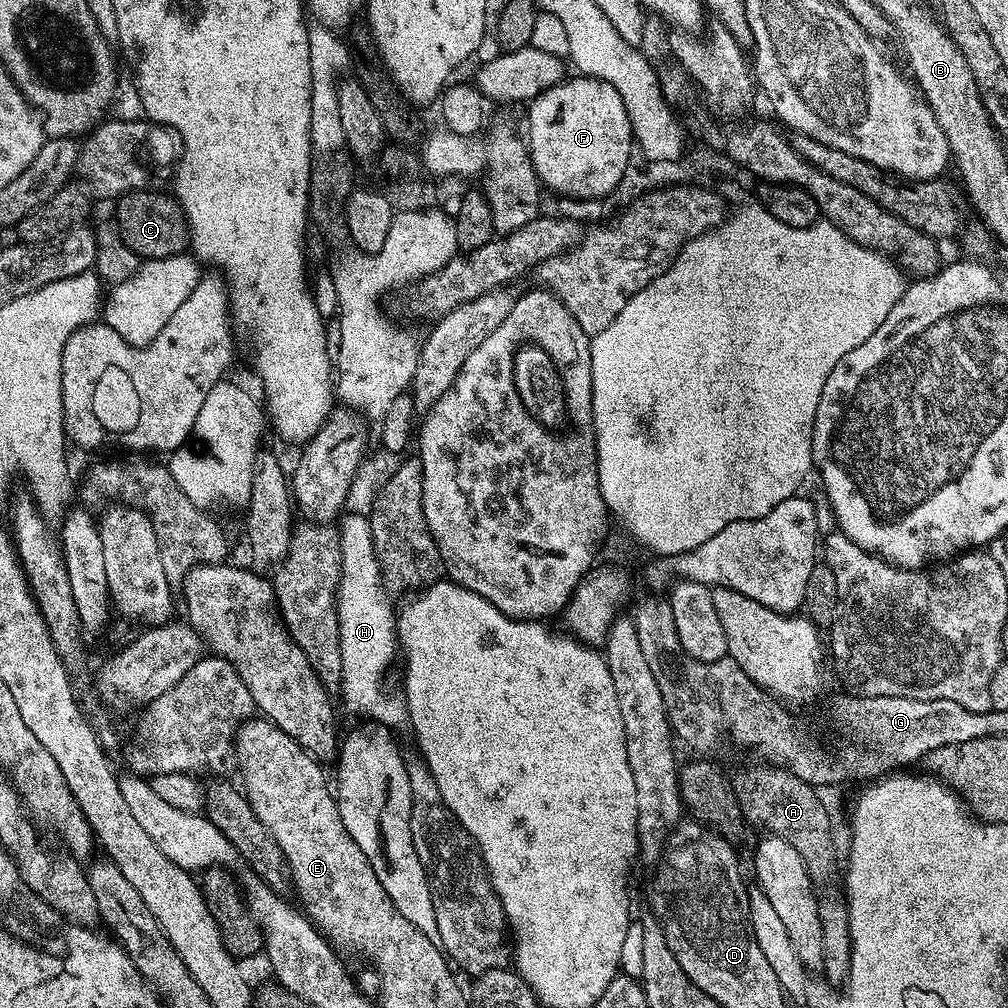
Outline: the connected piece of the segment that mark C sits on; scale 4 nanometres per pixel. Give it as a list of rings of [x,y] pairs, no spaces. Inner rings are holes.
[[[133,190],[119,197],[114,217],[119,236],[136,258],[157,260],[179,256],[189,247],[188,220],[184,210],[171,195],[164,192]]]

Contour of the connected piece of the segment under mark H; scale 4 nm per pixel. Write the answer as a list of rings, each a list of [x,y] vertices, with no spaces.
[[[349,511],[338,520],[338,531],[341,544],[341,576],[339,588],[336,590],[336,612],[340,623],[341,650],[341,688],[339,699],[344,699],[344,708],[354,715],[373,724],[384,724],[397,734],[411,729],[412,719],[407,703],[396,696],[384,693],[384,671],[388,663],[398,656],[398,633],[396,631],[397,613],[392,613],[392,601],[381,583],[380,566],[374,550],[374,538],[370,530],[368,516]]]

